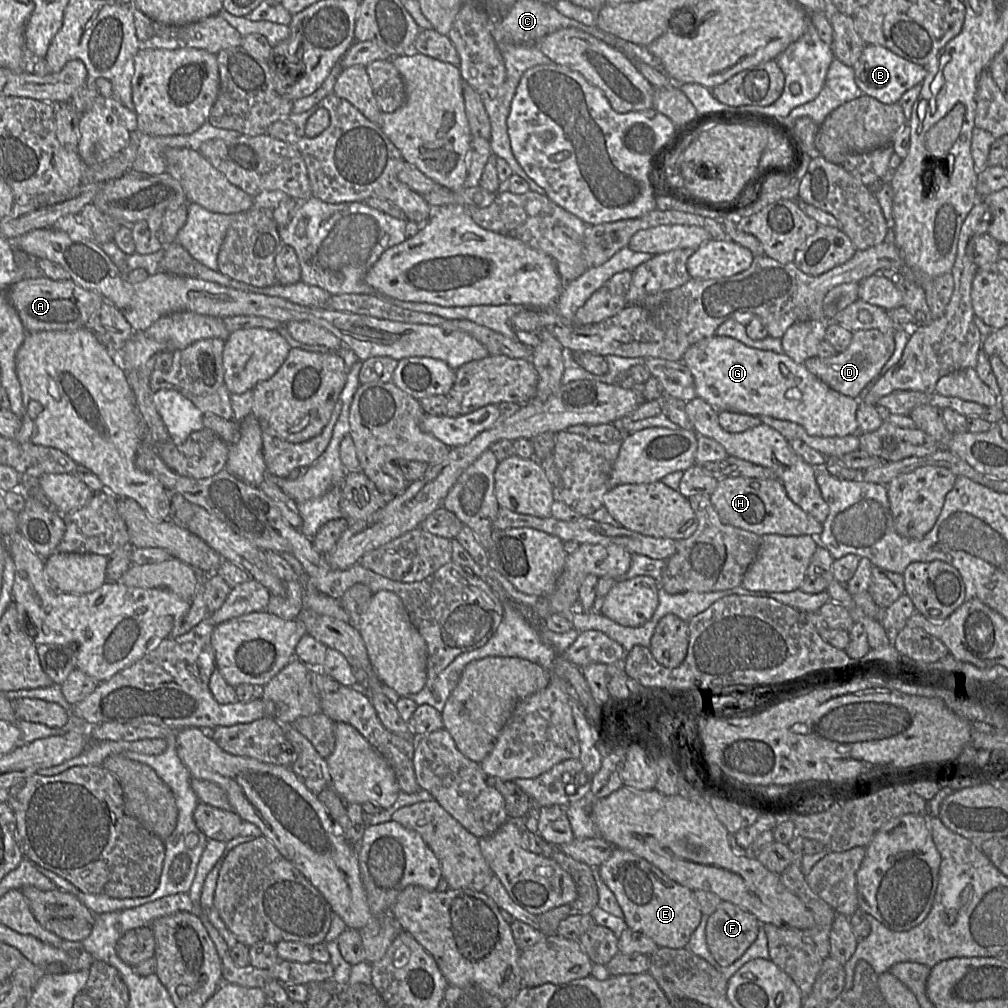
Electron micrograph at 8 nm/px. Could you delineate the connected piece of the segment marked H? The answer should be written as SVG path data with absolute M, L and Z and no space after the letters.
M747 477L718 480L710 501L722 523L740 528L759 536L777 534L781 536L818 536L823 530L822 523L804 512L787 495L777 479Z

